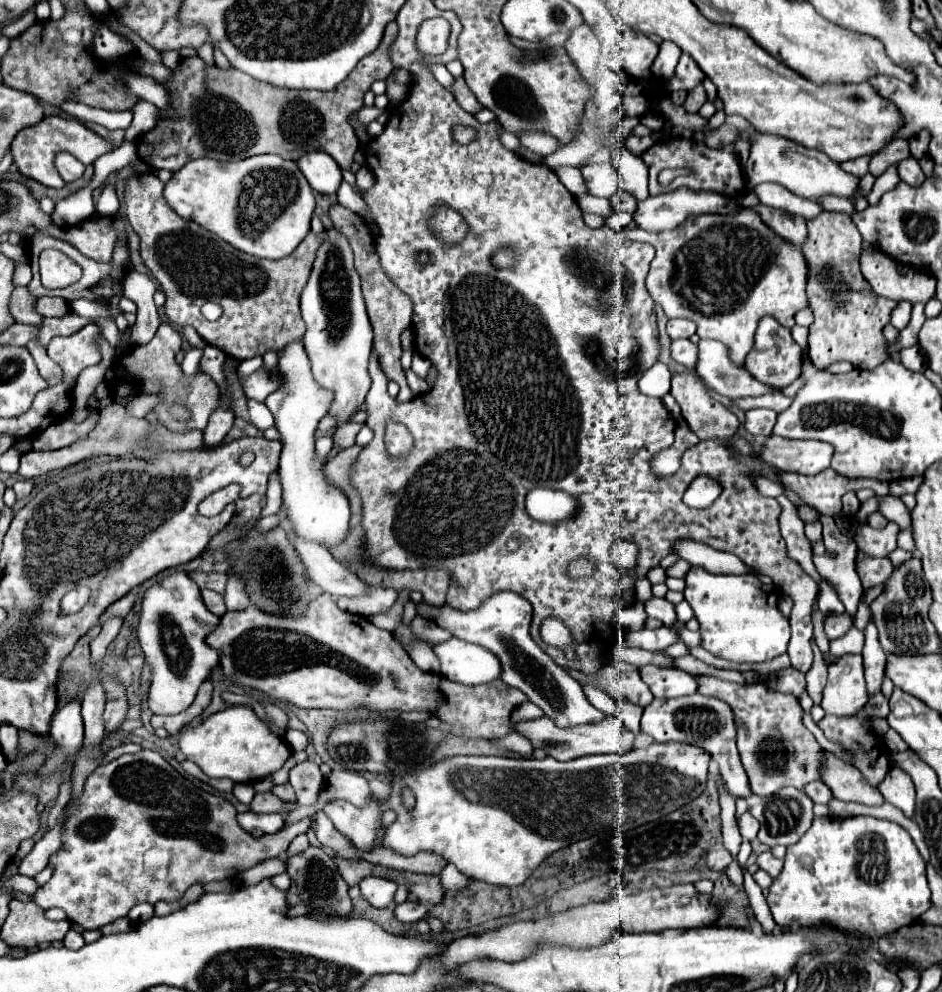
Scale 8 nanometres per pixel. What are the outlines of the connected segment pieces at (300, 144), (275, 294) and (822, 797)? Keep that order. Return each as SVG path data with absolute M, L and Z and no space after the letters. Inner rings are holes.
M389 22L385 26L383 40L379 48L365 56L337 86L335 90L321 92L321 90L289 90L279 88L267 82L257 82L255 78L239 72L239 70L219 70L217 66L207 68L201 58L181 58L179 70L173 72L173 80L165 82L173 96L173 108L177 114L183 116L183 120L163 120L157 128L149 130L145 136L137 140L137 152L145 164L151 164L155 168L165 168L169 172L177 172L183 168L189 160L197 158L213 158L213 160L243 160L257 154L277 154L287 160L299 160L303 154L315 150L315 152L327 152L333 156L333 160L343 168L351 170L353 156L357 152L357 136L353 126L349 124L349 114L359 110L363 106L363 94L371 88L375 80L385 80L393 72L393 64L389 62L389 46L393 38L397 36L397 22Z
M131 174L125 182L125 212L127 220L131 222L133 230L141 238L141 258L147 266L149 260L149 270L153 278L159 280L167 302L165 302L165 314L173 324L179 326L193 326L201 338L205 338L207 344L217 346L225 354L229 354L235 360L247 360L253 356L263 356L267 350L281 350L289 342L297 342L305 334L305 322L301 318L299 310L299 298L301 290L307 284L307 278L311 274L315 256L319 246L325 242L327 234L315 234L309 232L305 240L295 248L293 254L281 258L281 260L265 260L265 258L255 258L251 254L245 254L231 244L223 242L217 238L213 232L207 232L205 228L181 218L171 206L167 204L163 196L165 182L161 182L155 174ZM207 298L217 298L211 302L217 302L223 306L223 316L217 322L205 320L201 314L201 306L207 302Z
M821 780L809 782L809 786L805 786L805 792L809 794L809 798L813 798L815 804L829 804L833 800L833 792Z

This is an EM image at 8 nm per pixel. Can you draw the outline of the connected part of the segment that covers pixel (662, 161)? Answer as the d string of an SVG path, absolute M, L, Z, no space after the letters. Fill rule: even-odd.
M665 138L665 140L659 140L659 144L653 144L641 158L645 160L645 164L649 166L649 172L651 172L651 190L649 190L649 194L669 192L669 190L673 190L677 186L693 186L693 188L719 190L725 196L743 194L741 190L745 190L745 180L741 178L741 166L739 166L731 146L723 148L723 150L713 150L705 142L701 146L693 146L693 142L685 142L683 138ZM663 168L671 168L671 170L689 168L693 174L677 176L669 186L661 186L657 176L659 176L659 172Z

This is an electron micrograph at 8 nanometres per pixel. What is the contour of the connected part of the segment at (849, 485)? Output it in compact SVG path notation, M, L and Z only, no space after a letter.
M827 468L813 476L777 470L777 476L783 482L783 486L789 488L791 492L795 492L803 502L807 502L819 510L823 508L827 512L837 512L841 496L848 491L873 488L875 494L887 494L885 481L872 478L849 480L849 478L839 476L833 468Z

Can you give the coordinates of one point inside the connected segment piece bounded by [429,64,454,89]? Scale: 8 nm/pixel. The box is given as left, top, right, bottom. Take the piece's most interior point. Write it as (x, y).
(442, 75)

